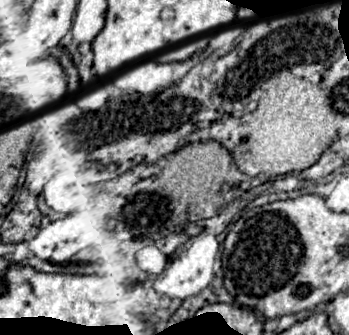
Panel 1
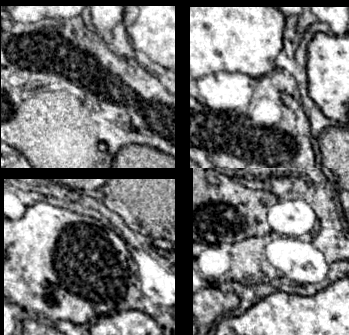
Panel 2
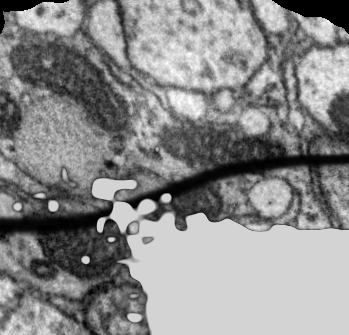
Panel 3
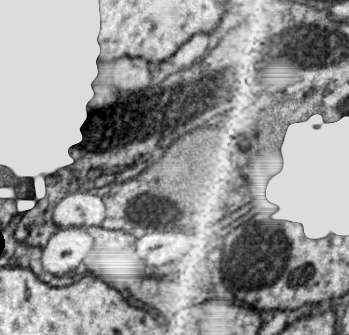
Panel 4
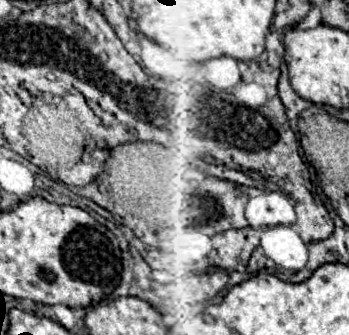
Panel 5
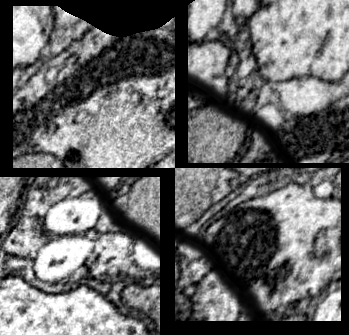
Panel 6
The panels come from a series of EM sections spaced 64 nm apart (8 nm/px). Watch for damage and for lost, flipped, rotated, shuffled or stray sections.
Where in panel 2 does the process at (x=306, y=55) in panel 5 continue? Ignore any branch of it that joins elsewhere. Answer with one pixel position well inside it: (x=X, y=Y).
(x=334, y=62)

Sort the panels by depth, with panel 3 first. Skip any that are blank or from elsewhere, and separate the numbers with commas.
3, 1, 2, 6, 4, 5

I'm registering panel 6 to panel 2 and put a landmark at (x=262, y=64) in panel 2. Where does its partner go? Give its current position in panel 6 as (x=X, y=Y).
(x=272, y=69)

